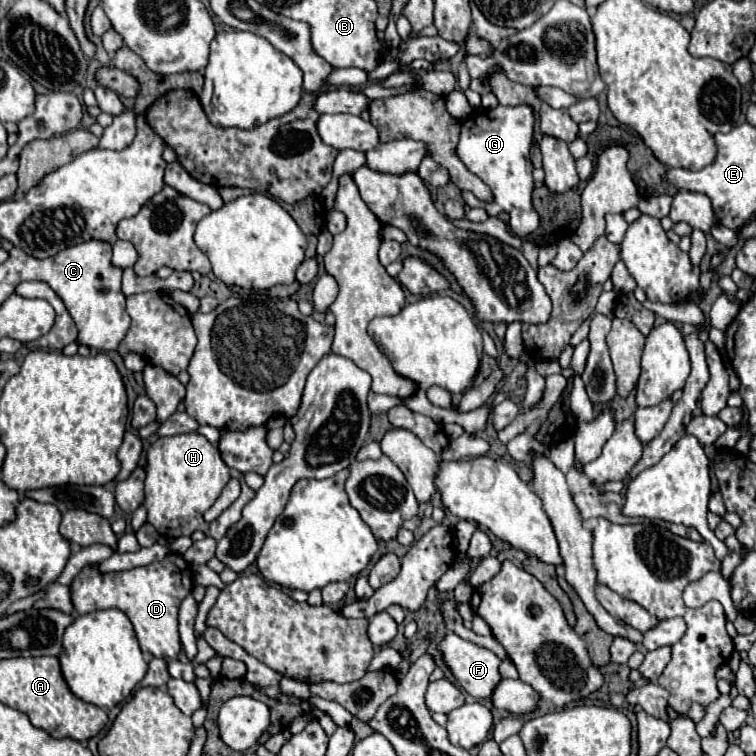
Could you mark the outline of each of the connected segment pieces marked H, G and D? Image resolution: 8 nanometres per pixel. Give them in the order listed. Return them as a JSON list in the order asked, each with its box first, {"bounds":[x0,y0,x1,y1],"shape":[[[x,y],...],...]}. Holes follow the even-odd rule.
[{"bounds":[145,433,255,539],"shape":[[[183,433],[173,437],[159,437],[155,439],[147,449],[147,465],[145,465],[145,509],[149,513],[149,523],[167,539],[177,539],[183,535],[191,535],[193,531],[203,531],[205,535],[213,539],[221,539],[225,531],[241,519],[243,507],[255,497],[255,491],[249,489],[245,483],[245,477],[227,467],[221,459],[221,453],[215,445],[211,445],[203,435],[199,433]],[[231,477],[237,477],[241,481],[241,495],[239,499],[225,509],[215,521],[207,523],[203,519],[203,513],[215,503],[223,487]]]},{"bounds":[457,105,539,239],"shape":[[[527,105],[517,107],[495,107],[479,113],[479,117],[469,117],[461,123],[461,135],[457,143],[457,157],[463,165],[475,173],[493,191],[493,203],[473,201],[471,208],[482,207],[489,216],[509,213],[509,225],[513,233],[525,239],[539,227],[539,217],[531,205],[533,175],[529,171],[531,141],[533,141],[533,111]]]},{"bounds":[73,553,193,659],"shape":[[[169,553],[163,561],[153,561],[147,567],[135,567],[123,573],[99,573],[97,565],[87,565],[73,579],[73,605],[79,615],[99,611],[99,609],[119,609],[123,611],[137,633],[141,651],[153,657],[175,659],[181,651],[179,631],[177,631],[177,611],[181,601],[193,589],[193,573],[181,555]]]}]

